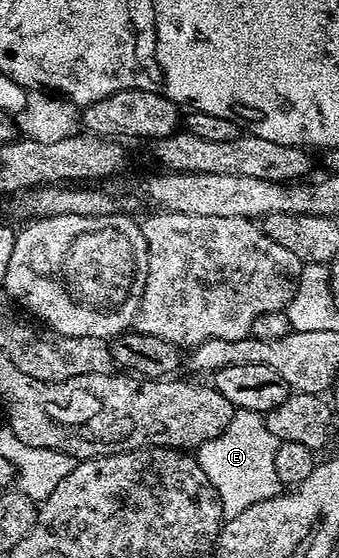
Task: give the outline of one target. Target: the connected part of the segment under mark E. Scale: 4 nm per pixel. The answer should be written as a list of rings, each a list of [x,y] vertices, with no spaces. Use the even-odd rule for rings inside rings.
[[[241,409],[217,439],[199,446],[199,466],[209,475],[209,483],[217,487],[224,518],[236,517],[247,507],[253,507],[253,503],[279,496],[281,486],[273,463],[279,442],[273,431],[269,431],[264,414]]]

